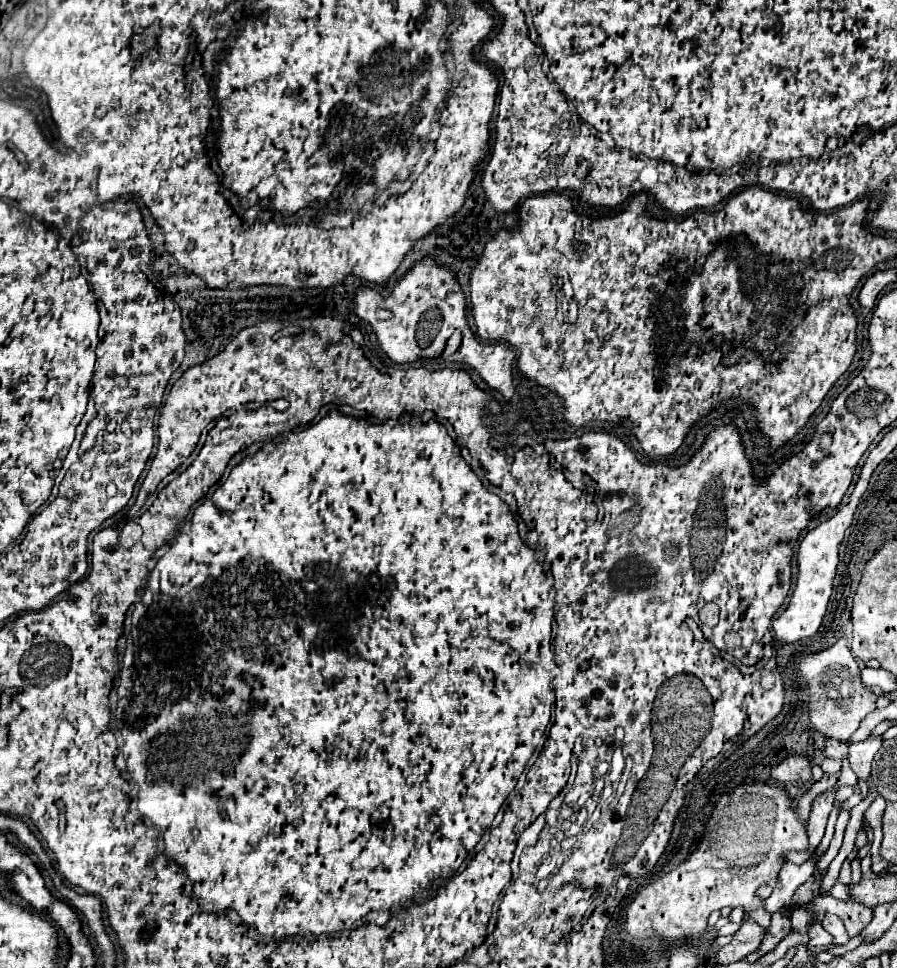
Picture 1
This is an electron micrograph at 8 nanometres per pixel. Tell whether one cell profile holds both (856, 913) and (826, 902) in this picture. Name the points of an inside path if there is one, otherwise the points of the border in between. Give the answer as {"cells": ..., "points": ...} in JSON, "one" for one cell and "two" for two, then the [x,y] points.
{"cells":"one","points":[[845,909]]}

